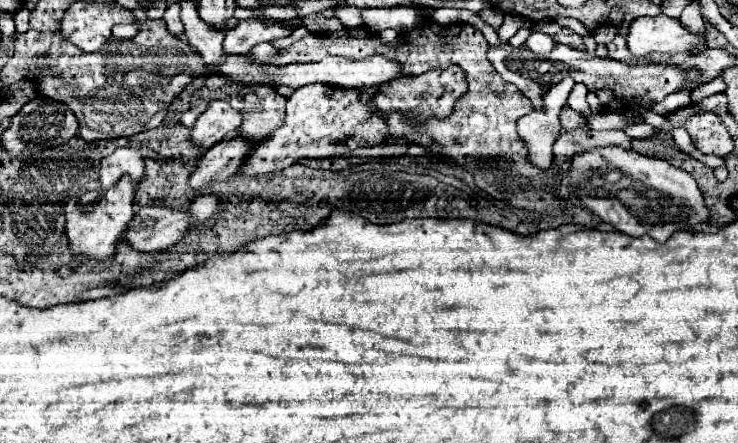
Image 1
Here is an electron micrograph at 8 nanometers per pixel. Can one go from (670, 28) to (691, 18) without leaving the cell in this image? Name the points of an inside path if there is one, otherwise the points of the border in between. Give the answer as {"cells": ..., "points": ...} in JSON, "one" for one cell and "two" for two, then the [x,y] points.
{"cells":"two","points":[[679,19],[682,27],[685,27],[690,33],[699,37],[699,43],[692,51]]}

